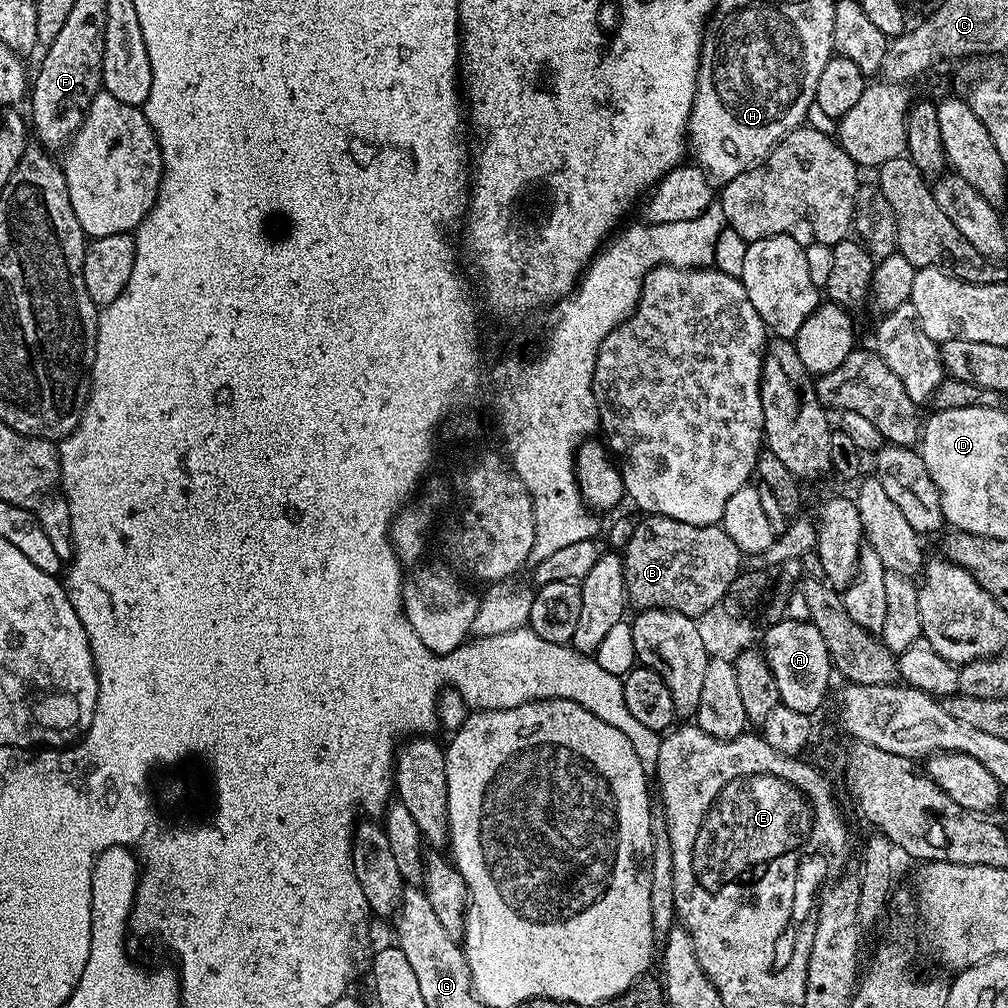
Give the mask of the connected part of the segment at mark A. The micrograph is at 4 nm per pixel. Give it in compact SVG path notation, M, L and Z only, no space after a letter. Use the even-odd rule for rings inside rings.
M783 618L767 625L762 651L774 678L778 682L780 703L798 710L798 714L812 716L824 704L828 696L828 679L834 676L832 659L821 634L808 620Z

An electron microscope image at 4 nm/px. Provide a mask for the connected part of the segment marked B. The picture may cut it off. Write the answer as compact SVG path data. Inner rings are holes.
M651 514L640 519L635 521L633 534L622 548L628 604L634 606L633 609L665 608L695 618L725 599L727 588L737 583L742 554L724 527L720 524L690 526L690 522Z

